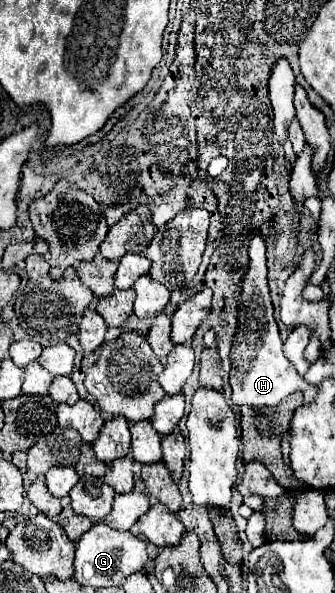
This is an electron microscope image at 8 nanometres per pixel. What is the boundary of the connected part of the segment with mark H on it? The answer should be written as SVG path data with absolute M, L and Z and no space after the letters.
M255 232L249 244L249 266L247 274L241 278L241 296L237 304L237 330L231 346L231 388L233 404L241 406L275 406L285 400L291 392L301 390L305 402L312 402L317 396L318 386L305 384L297 374L295 366L283 354L283 340L279 338L279 328L273 318L273 304L267 286L267 256L265 256L265 238L261 232Z

